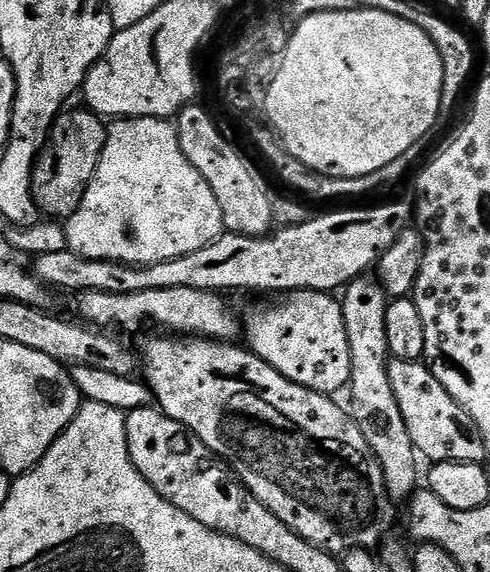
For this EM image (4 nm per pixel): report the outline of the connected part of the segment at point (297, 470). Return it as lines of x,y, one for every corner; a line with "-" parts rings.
191,335
156,336
160,337
152,337
145,343
144,357
142,353
142,377
148,388
152,391
155,404
163,409
164,414
170,419
180,421
183,425
187,425
188,428
196,434
196,438
200,440
213,455
217,458
225,457
225,459
220,459
223,459
235,470
239,480
243,481
244,486
248,488
273,515
278,519
282,519
282,523
286,523
286,527
293,529
299,537
306,539
314,547
325,549
326,552
333,555
343,555
350,552
351,549
375,550
377,546
389,536
388,528
391,527
392,520
395,519
396,513
392,510
392,508
394,508
394,502
392,498
388,496
388,492
384,486
384,472
378,463
378,459
374,455
374,451
370,447
370,443
366,443
366,438
362,436
362,431
358,427
358,423
353,419
351,412
349,412
345,406
343,409
343,407
336,402
336,399
333,399
327,393
312,391
298,383
294,383
290,379
286,379
286,375
274,371
274,367
270,367
270,363
266,363
257,353
253,353
252,350
247,347
241,347
241,349
239,349
236,343
214,341
206,337
194,337

